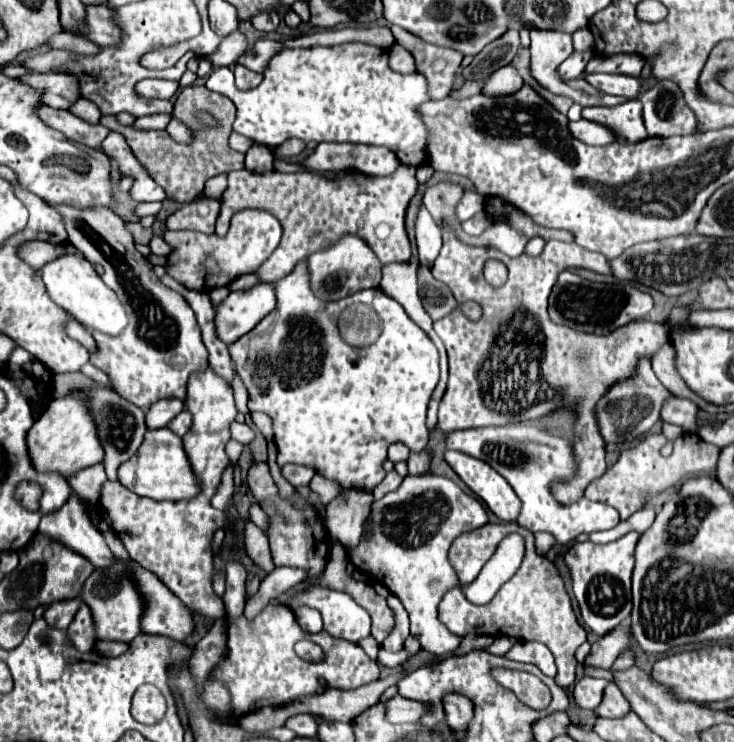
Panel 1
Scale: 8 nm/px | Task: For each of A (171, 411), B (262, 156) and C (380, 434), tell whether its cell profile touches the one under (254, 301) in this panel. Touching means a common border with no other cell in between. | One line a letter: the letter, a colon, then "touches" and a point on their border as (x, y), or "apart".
A: apart
B: apart
C: touches (261, 319)

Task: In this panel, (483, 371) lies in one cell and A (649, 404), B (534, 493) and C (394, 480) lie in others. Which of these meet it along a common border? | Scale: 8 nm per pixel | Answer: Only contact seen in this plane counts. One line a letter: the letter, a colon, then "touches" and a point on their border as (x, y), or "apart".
A: touches (608, 390)
B: touches (565, 479)
C: apart

